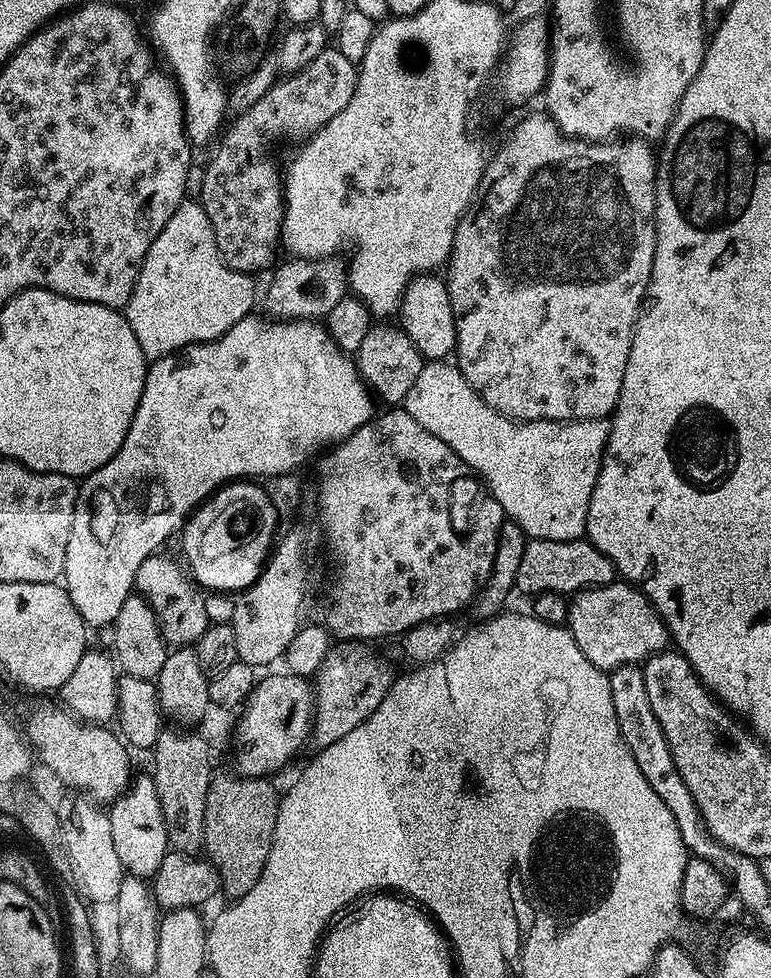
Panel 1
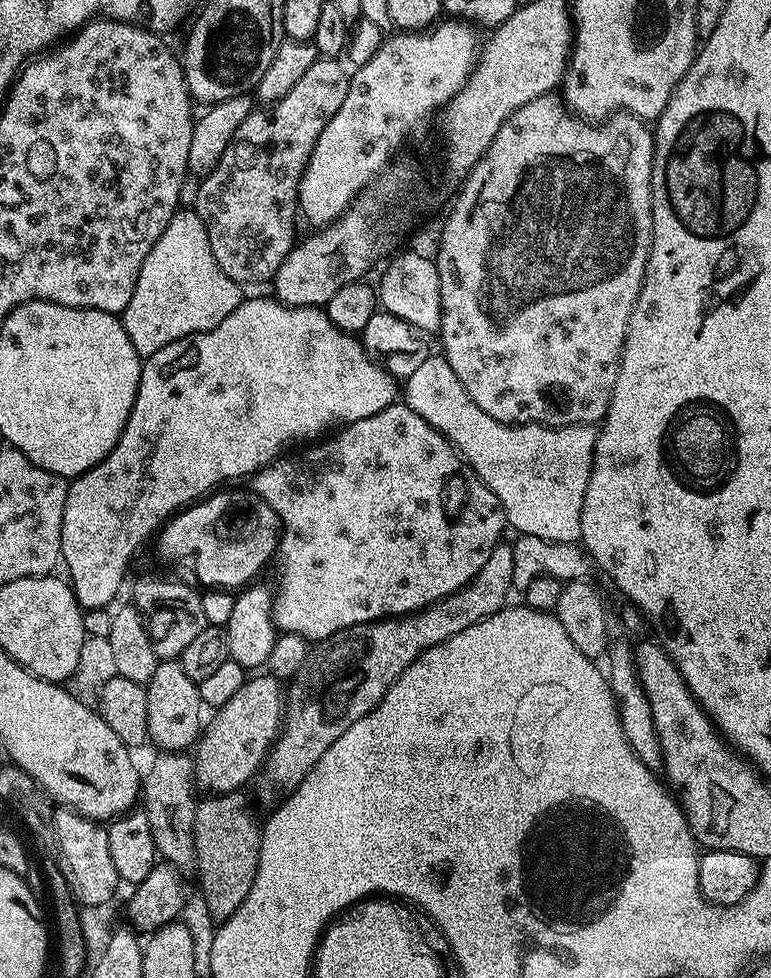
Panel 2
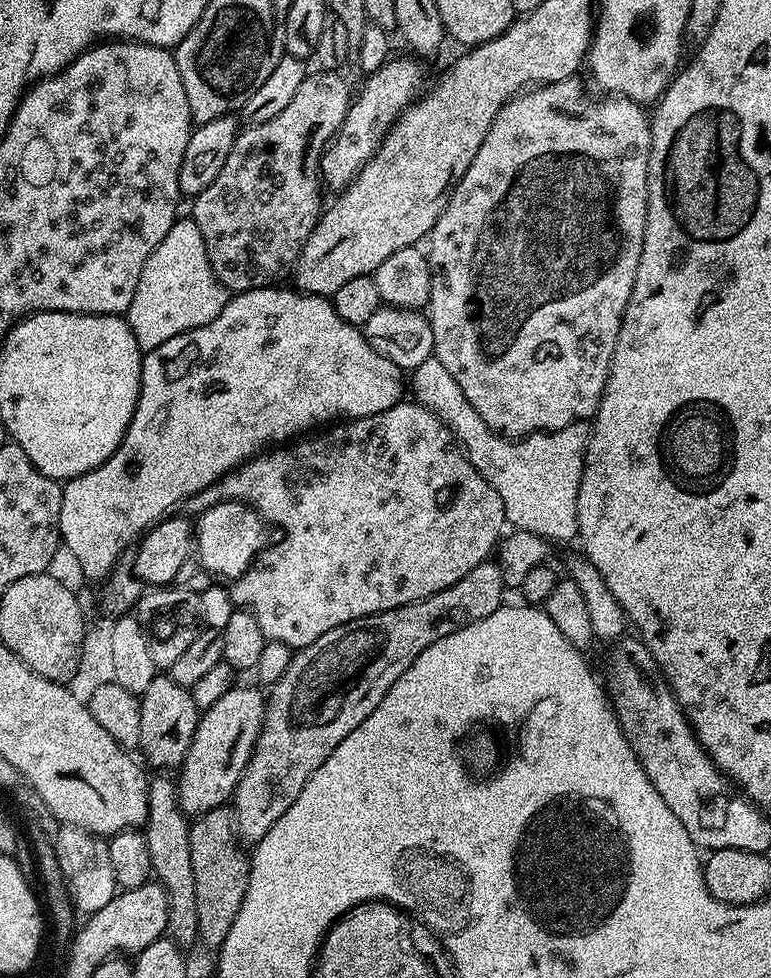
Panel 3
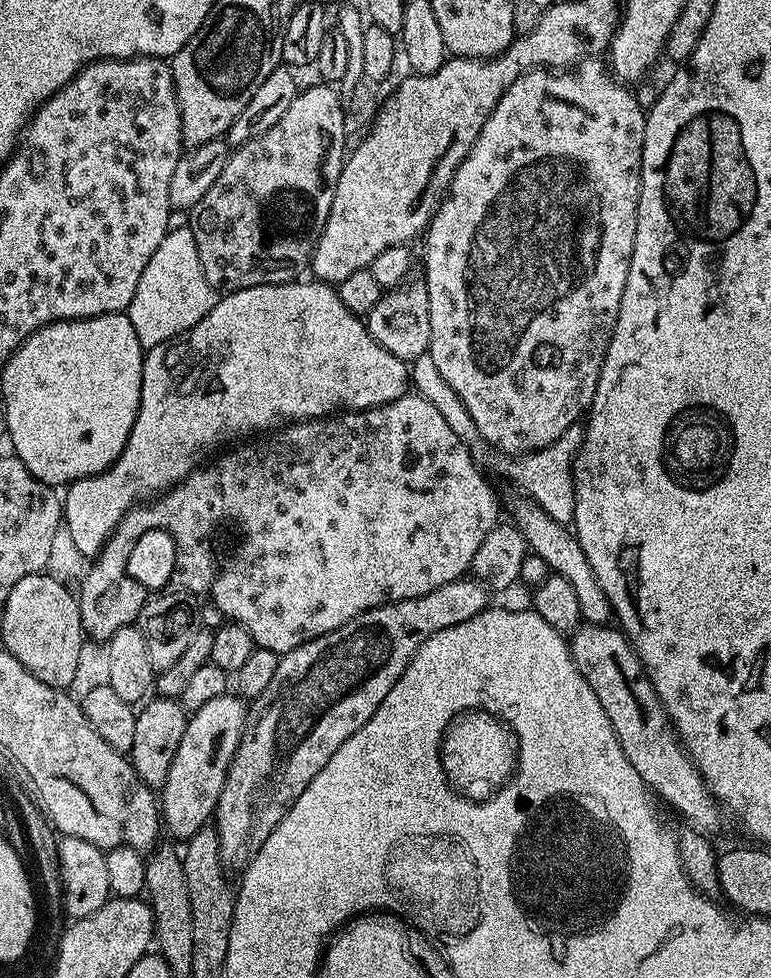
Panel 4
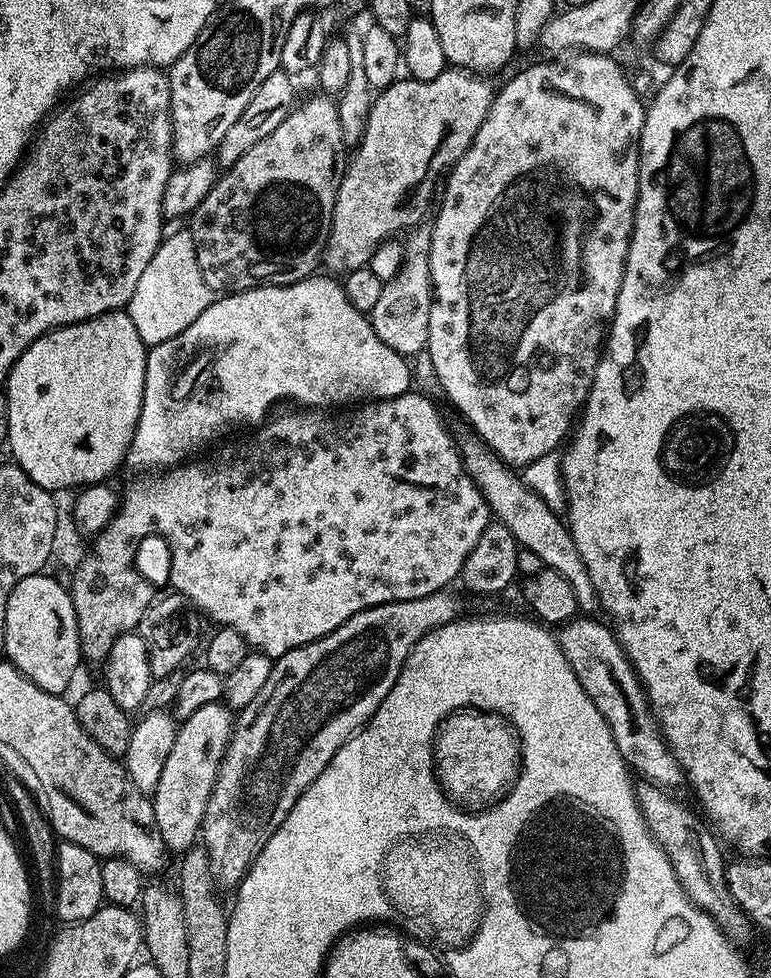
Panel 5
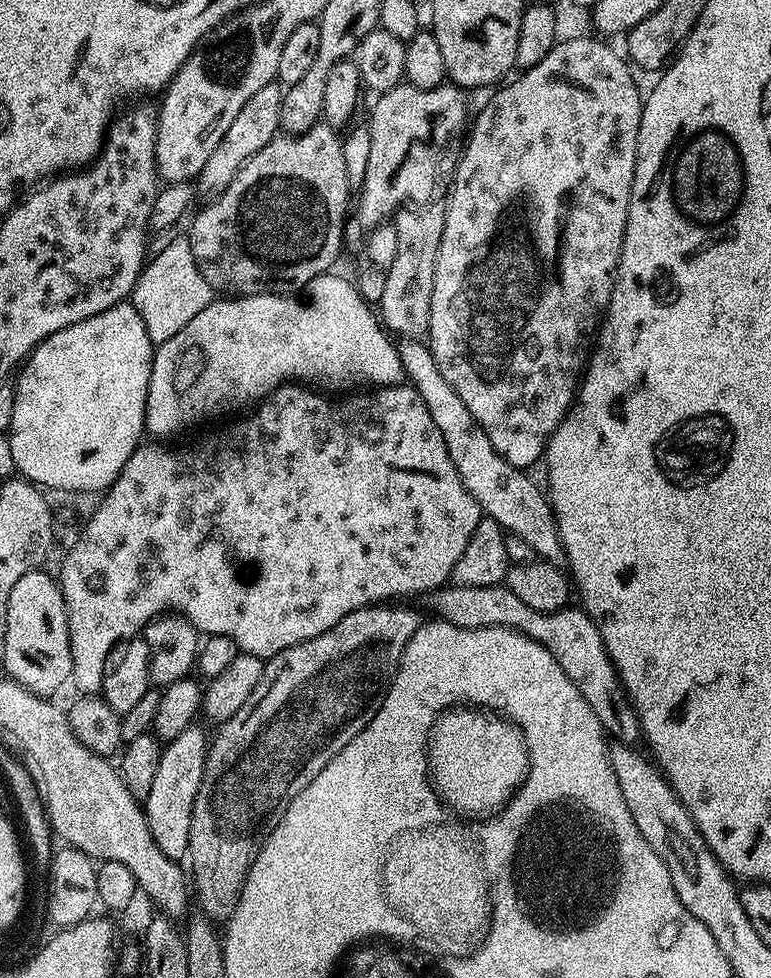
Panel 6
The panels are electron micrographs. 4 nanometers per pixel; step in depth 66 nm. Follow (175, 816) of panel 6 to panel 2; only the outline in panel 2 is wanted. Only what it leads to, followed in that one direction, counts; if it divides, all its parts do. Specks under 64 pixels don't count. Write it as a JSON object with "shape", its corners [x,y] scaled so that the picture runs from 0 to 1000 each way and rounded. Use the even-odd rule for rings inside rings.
{"shape":[[[342,689],[328,690],[332,691],[328,695],[318,694],[314,706],[276,731],[280,733],[275,741],[272,736],[253,762],[254,800],[266,811],[289,812],[315,807],[316,801],[336,790],[358,760],[371,731],[371,703],[359,691],[337,690]]]}

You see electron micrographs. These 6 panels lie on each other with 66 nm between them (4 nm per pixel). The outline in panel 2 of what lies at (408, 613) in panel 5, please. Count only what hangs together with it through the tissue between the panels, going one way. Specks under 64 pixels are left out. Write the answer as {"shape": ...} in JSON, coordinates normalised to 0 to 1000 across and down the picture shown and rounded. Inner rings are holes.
{"shape":[[[650,554],[636,566],[630,579],[625,579],[617,590],[586,609],[549,622],[546,626],[537,626],[533,630],[484,634],[481,638],[454,640],[449,644],[438,644],[428,652],[414,655],[401,666],[397,677],[389,682],[387,689],[379,692],[372,700],[371,731],[363,751],[335,790],[339,816],[353,818],[357,814],[377,812],[399,794],[412,775],[418,775],[418,771],[423,771],[423,767],[428,767],[428,763],[433,763],[433,759],[438,759],[438,755],[444,755],[444,751],[449,751],[449,746],[454,746],[454,742],[459,742],[464,734],[480,730],[480,726],[490,722],[490,718],[501,710],[503,702],[521,689],[521,685],[536,679],[554,663],[578,656],[578,652],[604,644],[604,640],[615,640],[659,621],[656,607],[664,600],[665,591],[667,562],[663,555]]]}

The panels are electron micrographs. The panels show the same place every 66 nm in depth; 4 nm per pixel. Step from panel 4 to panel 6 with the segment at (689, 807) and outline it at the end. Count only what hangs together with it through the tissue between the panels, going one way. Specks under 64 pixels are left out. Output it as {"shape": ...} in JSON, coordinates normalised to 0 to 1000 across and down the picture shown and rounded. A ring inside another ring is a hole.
{"shape":[[[652,596],[638,599],[586,597],[554,606],[555,622],[569,633],[595,642],[660,642],[698,656],[734,685],[734,693],[750,701],[750,710],[765,718],[765,726],[776,734],[785,749],[795,758],[824,762],[831,756],[830,735],[815,714],[791,669],[781,656],[773,635],[752,620],[725,622],[717,626],[693,624],[674,615]]]}

